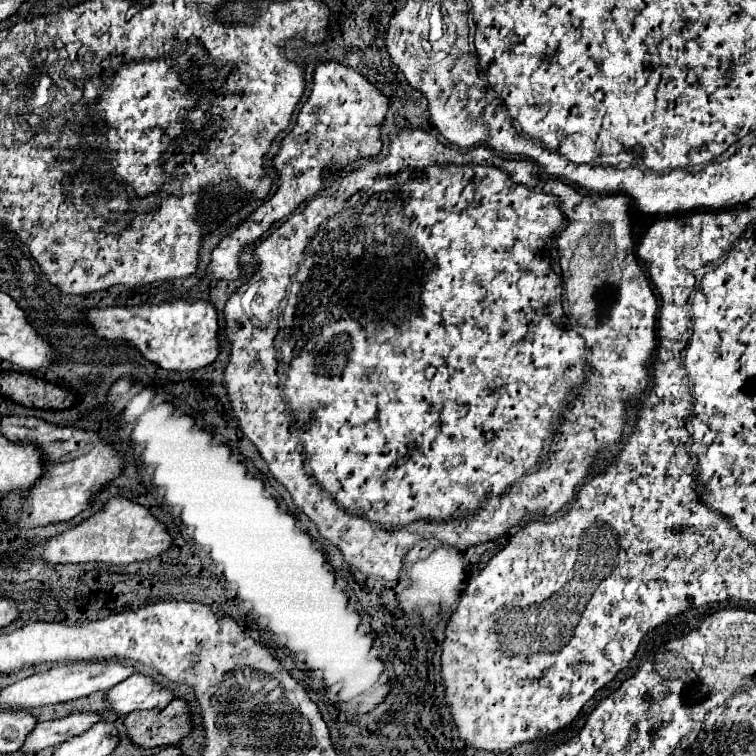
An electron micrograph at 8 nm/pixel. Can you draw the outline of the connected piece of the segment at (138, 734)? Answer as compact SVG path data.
M172 700L164 710L138 710L124 718L124 728L128 740L134 746L152 750L170 744L178 744L190 732L190 716L184 700Z

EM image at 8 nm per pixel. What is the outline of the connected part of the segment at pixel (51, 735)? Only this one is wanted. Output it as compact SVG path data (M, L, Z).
M94 712L86 714L72 714L62 720L52 720L52 722L38 722L36 728L28 734L28 738L22 744L22 752L38 752L48 746L58 746L66 742L68 738L86 732L94 722L98 722L100 716Z

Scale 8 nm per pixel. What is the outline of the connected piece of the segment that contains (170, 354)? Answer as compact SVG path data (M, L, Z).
M164 302L158 306L108 306L86 312L96 334L106 340L128 340L154 364L166 370L196 370L218 356L218 316L208 302Z

